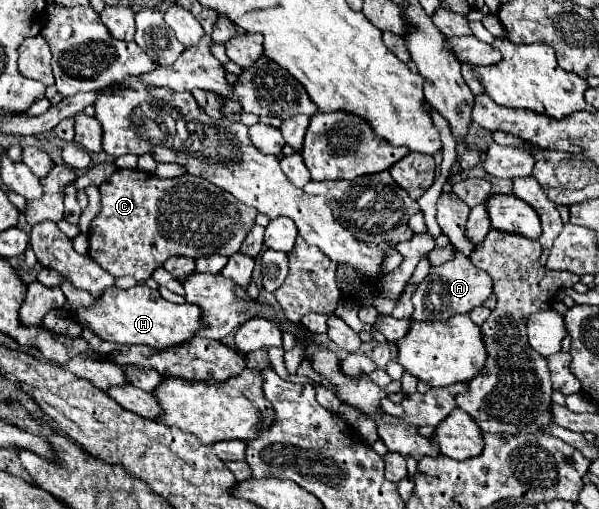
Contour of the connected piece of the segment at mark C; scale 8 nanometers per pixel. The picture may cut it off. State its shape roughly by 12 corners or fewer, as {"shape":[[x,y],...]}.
{"shape":[[119,169],[89,257],[147,281],[231,257],[257,209],[195,175]]}

